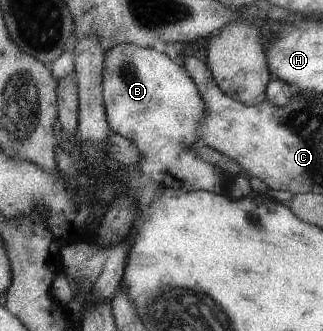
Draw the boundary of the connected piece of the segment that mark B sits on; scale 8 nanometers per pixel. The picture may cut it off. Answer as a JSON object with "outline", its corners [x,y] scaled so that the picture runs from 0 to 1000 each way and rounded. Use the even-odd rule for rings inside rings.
{"outline":[[[362,133],[328,154],[322,175],[322,284],[341,387],[433,447],[440,477],[424,502],[474,550],[570,577],[650,574],[663,586],[712,580],[731,526],[693,520],[681,502],[663,502],[607,465],[604,429],[619,423],[619,381],[632,375],[632,356],[644,356],[644,308],[570,196],[545,193],[520,163],[489,157],[474,142]]]}

